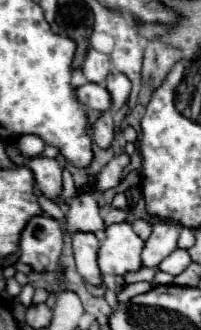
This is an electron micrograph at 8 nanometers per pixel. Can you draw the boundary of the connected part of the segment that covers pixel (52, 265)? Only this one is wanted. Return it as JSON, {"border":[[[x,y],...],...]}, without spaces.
{"border":[[[34,216],[28,226],[22,232],[20,238],[20,262],[30,264],[34,270],[38,272],[54,272],[58,266],[62,254],[62,230],[60,230],[60,222],[52,220],[50,216]]]}

